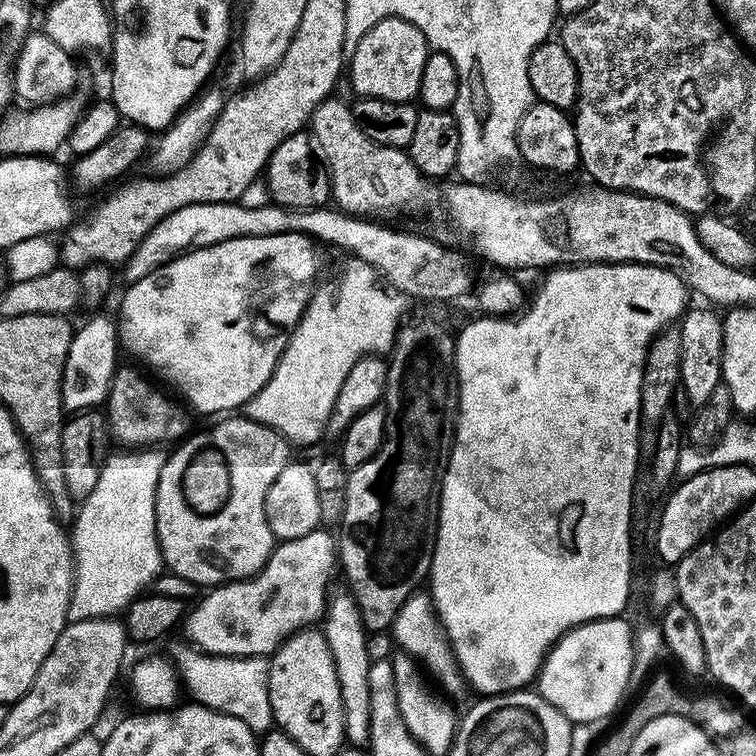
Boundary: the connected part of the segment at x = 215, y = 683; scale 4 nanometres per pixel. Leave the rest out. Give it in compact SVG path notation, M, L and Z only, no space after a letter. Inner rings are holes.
M187 646L174 657L174 667L193 701L244 720L252 731L263 734L273 727L268 697L268 660L262 656L212 656L195 646Z

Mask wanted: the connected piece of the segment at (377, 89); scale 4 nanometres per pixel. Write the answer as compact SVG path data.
M393 16L378 22L350 52L352 88L357 92L355 95L374 100L415 101L420 95L422 70L426 66L429 51L424 33L410 22Z

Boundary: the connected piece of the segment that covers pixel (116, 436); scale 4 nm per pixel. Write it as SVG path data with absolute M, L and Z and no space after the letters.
M117 367L106 401L110 436L128 450L148 450L153 446L171 445L189 435L188 420L172 400L167 400L146 377L132 368Z

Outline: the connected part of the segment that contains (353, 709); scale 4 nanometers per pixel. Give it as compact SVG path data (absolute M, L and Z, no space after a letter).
M350 594L333 595L322 617L322 631L330 654L334 658L334 670L338 674L338 690L342 690L342 714L344 738L349 745L367 745L370 738L370 666L372 661L366 652L369 633L364 627L358 606Z

